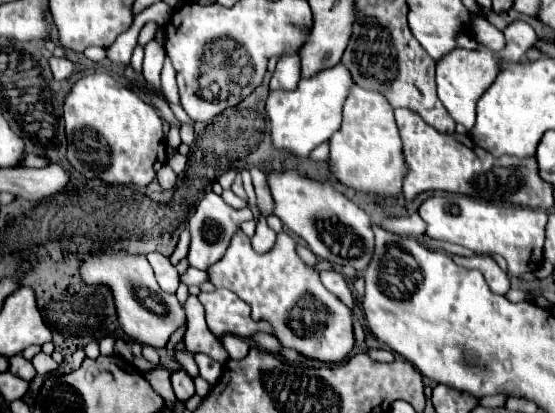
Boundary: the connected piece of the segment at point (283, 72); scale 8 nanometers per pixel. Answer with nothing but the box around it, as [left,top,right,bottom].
[270,50,300,90]

